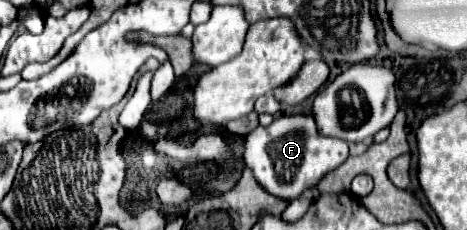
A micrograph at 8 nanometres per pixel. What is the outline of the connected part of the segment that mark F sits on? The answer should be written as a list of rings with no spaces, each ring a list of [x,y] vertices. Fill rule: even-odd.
[[[278,115],[268,127],[258,125],[252,133],[248,133],[242,159],[244,165],[254,171],[254,177],[258,183],[262,183],[262,187],[266,187],[266,191],[292,201],[306,189],[316,189],[322,175],[348,159],[348,143],[344,139],[320,135],[314,115]]]

